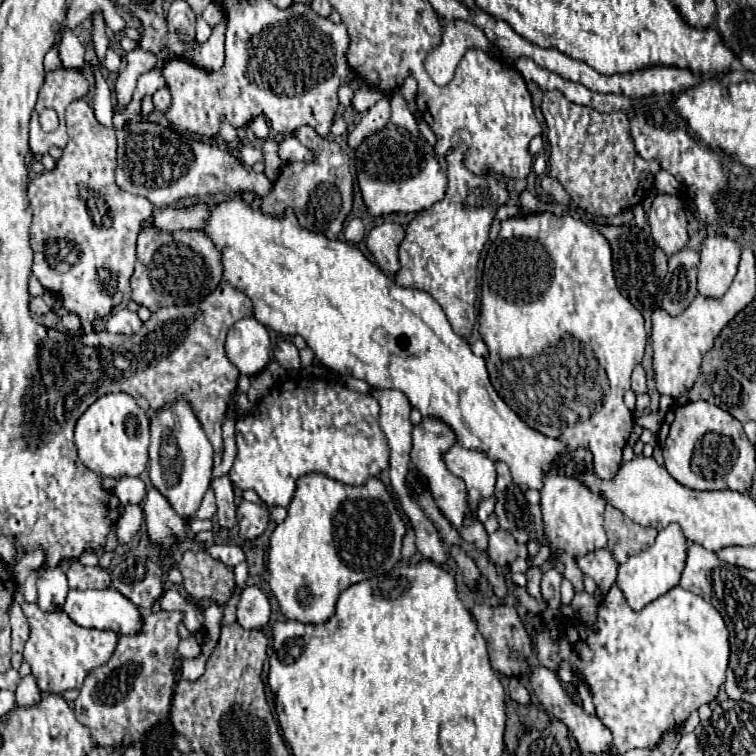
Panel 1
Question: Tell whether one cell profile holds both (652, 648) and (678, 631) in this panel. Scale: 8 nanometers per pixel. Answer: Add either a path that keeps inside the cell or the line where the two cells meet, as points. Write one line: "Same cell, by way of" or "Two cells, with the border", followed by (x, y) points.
Same cell, by way of (663, 638)

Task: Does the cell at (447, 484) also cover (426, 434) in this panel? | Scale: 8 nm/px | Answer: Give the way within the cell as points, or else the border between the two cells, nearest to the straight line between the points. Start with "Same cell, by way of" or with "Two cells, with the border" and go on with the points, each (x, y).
Same cell, by way of (442, 487)

